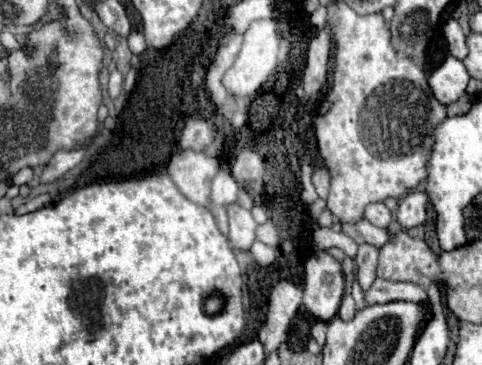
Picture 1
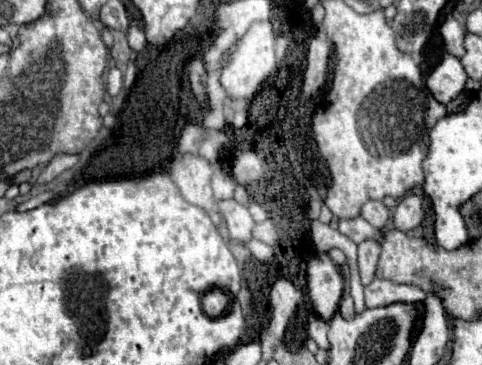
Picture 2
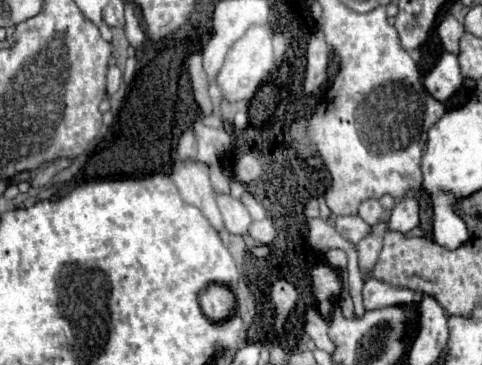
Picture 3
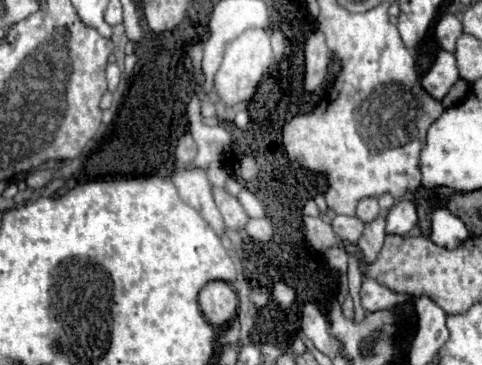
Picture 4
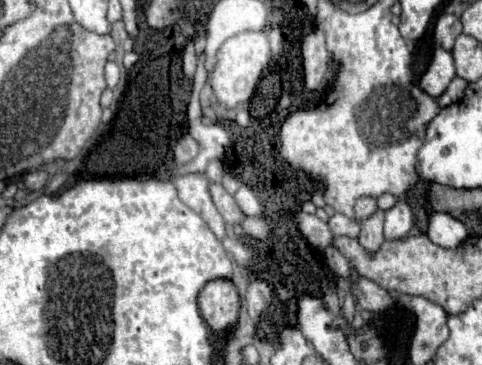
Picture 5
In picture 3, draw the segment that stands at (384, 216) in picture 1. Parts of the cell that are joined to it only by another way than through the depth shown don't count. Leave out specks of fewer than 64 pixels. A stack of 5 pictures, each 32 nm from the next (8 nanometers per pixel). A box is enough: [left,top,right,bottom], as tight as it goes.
[358,200,384,224]

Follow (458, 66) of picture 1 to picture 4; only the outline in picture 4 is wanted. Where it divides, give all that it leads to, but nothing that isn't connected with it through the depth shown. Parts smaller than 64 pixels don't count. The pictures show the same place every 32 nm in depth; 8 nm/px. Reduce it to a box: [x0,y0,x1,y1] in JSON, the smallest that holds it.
[422,50,460,100]

